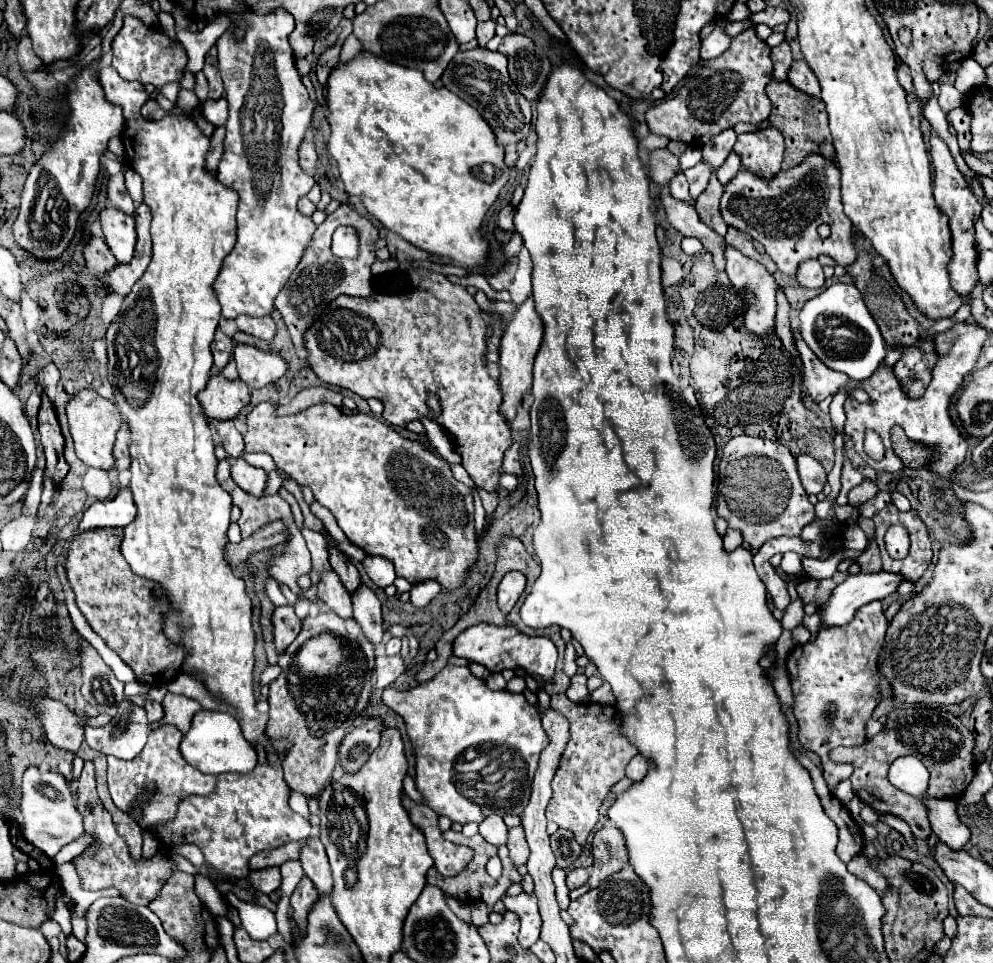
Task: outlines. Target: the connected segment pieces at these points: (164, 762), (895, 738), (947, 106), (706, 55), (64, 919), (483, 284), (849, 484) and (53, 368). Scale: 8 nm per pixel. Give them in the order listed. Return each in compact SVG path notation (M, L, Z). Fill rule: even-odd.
M161 726L149 733L148 744L140 752L140 756L136 756L136 760L108 758L108 790L114 804L122 812L132 814L134 806L140 800L144 800L140 806L140 818L138 818L138 824L142 830L156 828L164 822L174 820L178 812L178 804L184 796L190 796L190 794L208 796L216 790L218 776L206 776L204 772L192 768L180 756L182 737L183 734L175 726ZM148 784L156 784L154 792L148 792Z
M914 706L914 708L892 710L880 734L876 734L874 738L866 740L860 746L834 748L830 752L830 758L834 762L850 762L854 766L850 782L854 794L866 806L874 808L880 814L894 814L902 818L910 826L914 838L928 838L930 822L928 822L926 802L932 798L950 798L950 796L958 798L964 794L966 786L972 782L976 774L972 748L974 748L972 734L958 716L944 712L940 708ZM900 756L918 756L920 760L924 760L924 766L930 772L930 784L928 784L928 792L922 798L904 794L902 790L894 788L888 782L888 768Z
M940 84L940 106L942 106L942 110L948 114L950 110L954 110L954 108L958 108L960 104L962 104L962 93L960 93L954 86L950 86L950 84Z
M718 24L716 30L702 42L702 50L700 50L700 58L706 62L706 60L712 60L712 58L718 58L730 44L730 38L724 34L724 24Z
M60 897L56 902L56 908L52 918L60 924L66 936L69 936L72 931L70 911L65 907L63 897Z
M473 273L467 277L456 276L456 278L462 278L462 280L466 280L466 284L468 284L468 286L482 290L490 300L499 300L505 302L510 301L510 296L507 291L497 292L493 290L488 284L485 276L482 274Z
M846 460L846 462L844 462L844 468L842 468L842 492L840 492L840 496L838 496L836 502L838 502L838 504L846 504L846 494L848 494L848 490L862 484L864 480L866 480L866 478L864 478L860 472L856 472L856 470L850 466L850 462Z
M48 364L40 370L40 384L42 386L56 386L60 380L60 370L56 364Z

